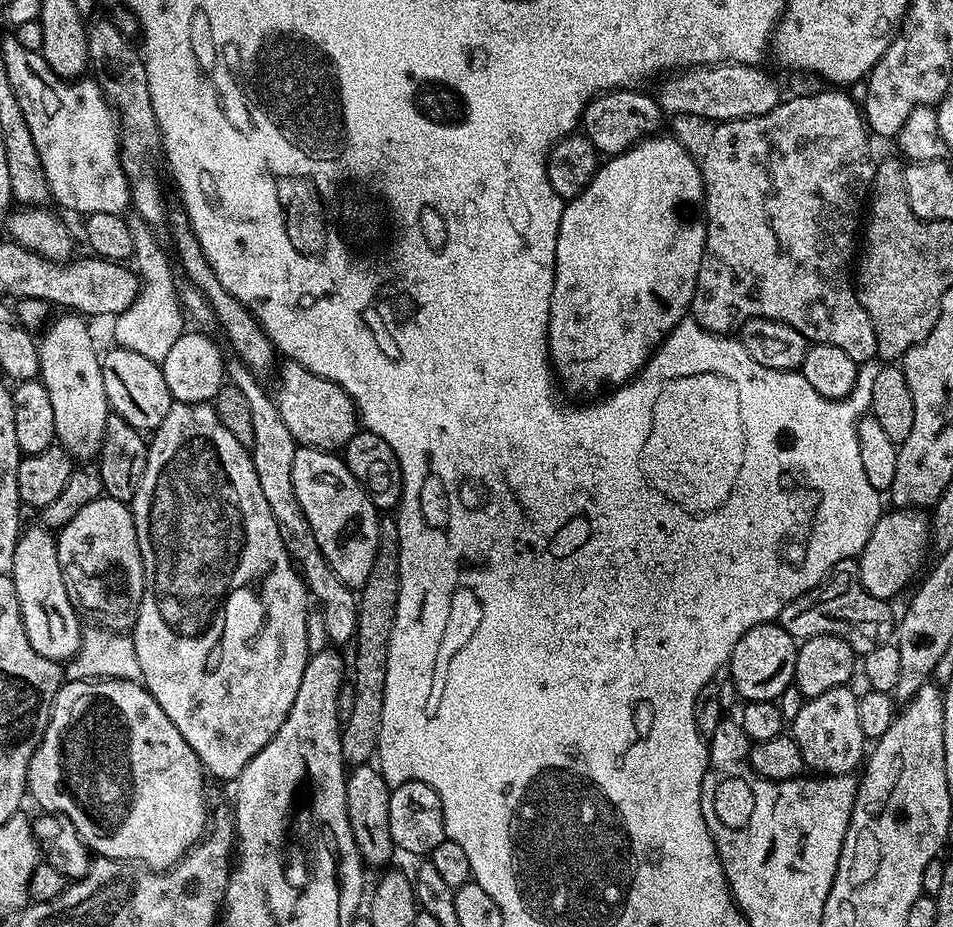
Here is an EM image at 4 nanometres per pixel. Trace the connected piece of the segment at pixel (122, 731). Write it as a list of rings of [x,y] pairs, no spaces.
[[[72,678],[60,685],[52,703],[52,712],[48,715],[48,725],[44,727],[44,734],[40,737],[39,744],[32,754],[28,764],[27,791],[41,804],[44,812],[60,812],[78,830],[84,843],[96,856],[105,856],[115,860],[131,860],[153,870],[173,868],[187,852],[200,843],[210,824],[210,807],[204,797],[204,780],[206,773],[204,765],[200,763],[198,754],[190,750],[190,742],[178,734],[178,726],[166,718],[166,710],[154,702],[154,698],[143,683],[134,680],[93,680],[91,678]]]

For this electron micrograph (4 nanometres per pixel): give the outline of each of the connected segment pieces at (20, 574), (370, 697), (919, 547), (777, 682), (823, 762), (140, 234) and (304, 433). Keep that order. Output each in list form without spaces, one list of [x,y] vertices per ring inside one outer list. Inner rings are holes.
[[[42,524],[23,529],[16,540],[10,575],[31,646],[43,657],[68,662],[80,648],[82,624],[78,622],[77,609],[66,590],[56,542],[57,537]]]
[[[392,514],[380,516],[380,541],[378,550],[374,554],[374,566],[370,566],[370,578],[366,578],[364,585],[358,589],[358,603],[356,606],[356,634],[354,637],[354,649],[352,660],[350,656],[350,668],[356,673],[351,673],[350,686],[354,690],[354,707],[347,718],[342,723],[340,729],[340,741],[342,742],[342,754],[345,765],[355,766],[357,764],[367,764],[377,755],[380,743],[380,731],[382,730],[382,702],[386,698],[386,654],[388,653],[388,639],[390,630],[394,626],[394,614],[396,613],[396,603],[398,602],[398,586],[400,585],[400,575],[398,566],[400,565],[400,543],[398,542],[398,526],[396,517]]]
[[[885,511],[858,557],[862,586],[874,594],[874,598],[891,601],[892,596],[898,595],[911,582],[927,552],[930,552],[930,520],[923,511]]]
[[[778,622],[759,624],[742,638],[738,638],[738,646],[734,646],[732,657],[726,665],[730,678],[736,687],[736,695],[741,701],[774,700],[777,701],[783,691],[793,687],[796,679],[796,650],[798,641]]]
[[[835,688],[805,699],[798,718],[790,722],[790,734],[798,742],[798,750],[802,750],[805,765],[816,771],[813,773],[846,776],[855,773],[865,759],[866,741],[858,718],[858,696],[850,689]]]
[[[139,218],[130,223],[130,234],[134,234],[134,271],[142,285],[134,302],[122,314],[115,317],[112,336],[117,345],[126,350],[134,350],[146,358],[163,362],[166,354],[186,331],[186,313],[178,295],[178,283],[172,273],[173,261],[170,252],[156,241],[153,225]],[[168,256],[169,260],[168,261]]]
[[[289,359],[283,363],[279,365],[280,385],[274,391],[274,399],[278,414],[282,414],[282,422],[286,422],[286,430],[290,430],[297,445],[321,448],[330,453],[343,449],[358,431],[356,403],[348,397],[346,390],[342,390],[342,386],[306,370],[306,366]]]

